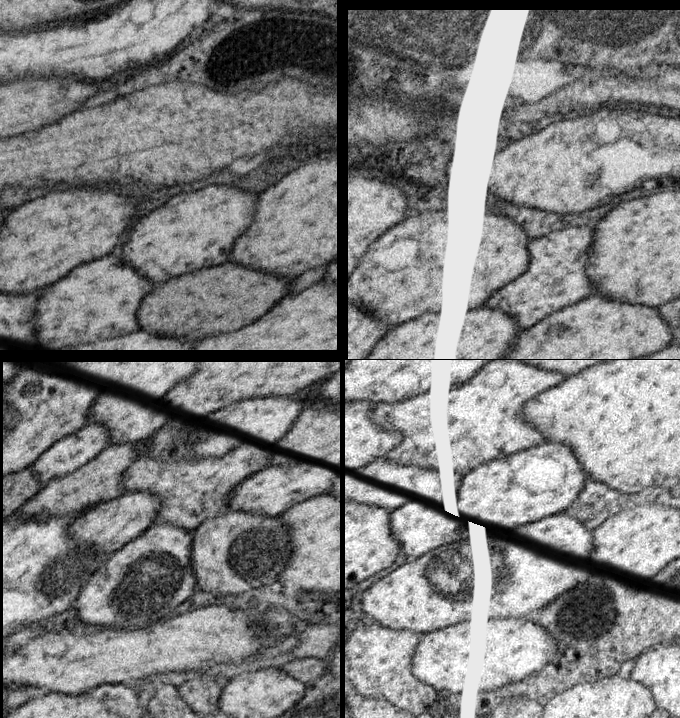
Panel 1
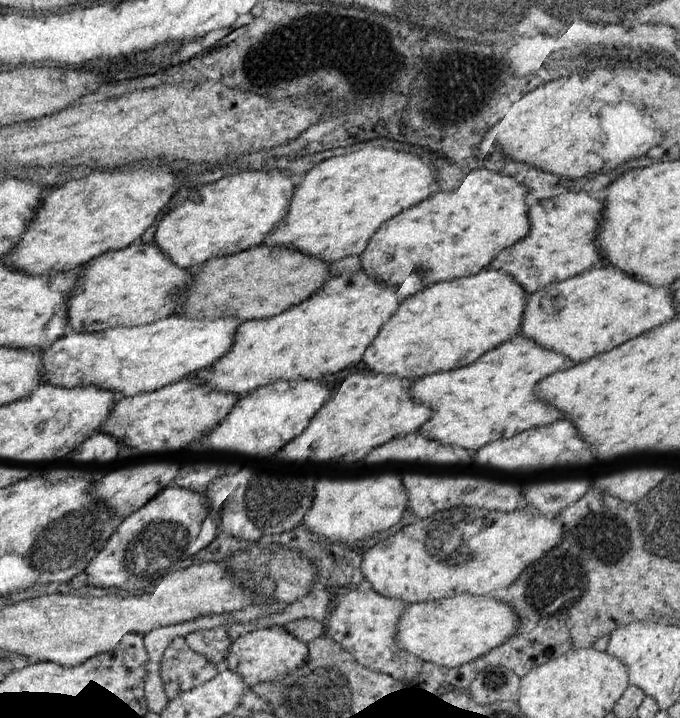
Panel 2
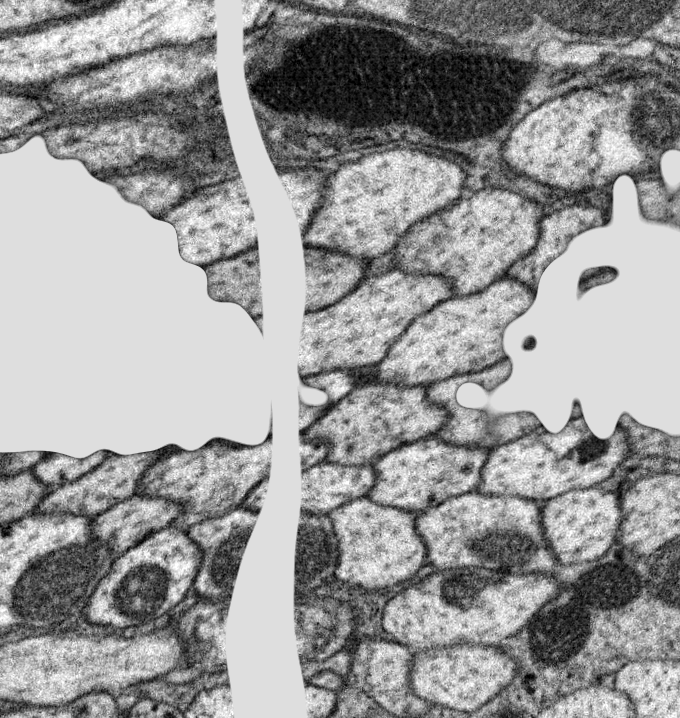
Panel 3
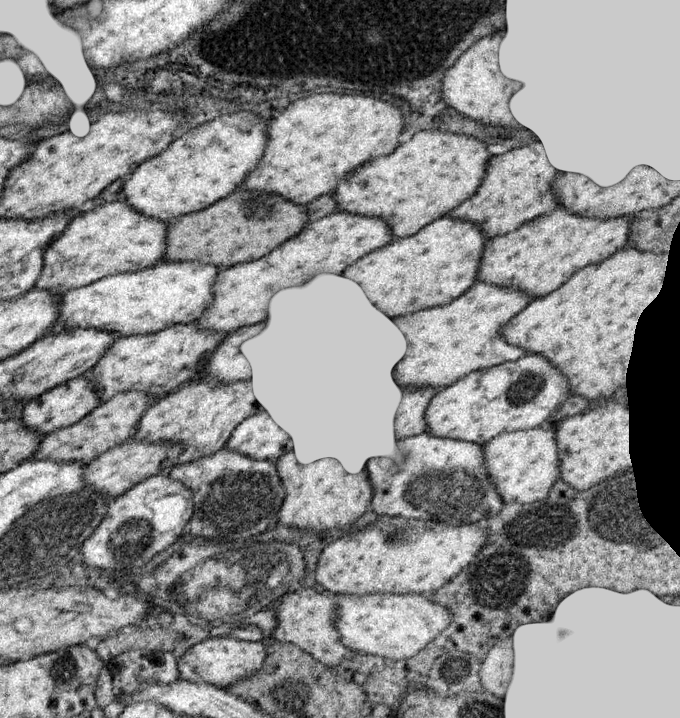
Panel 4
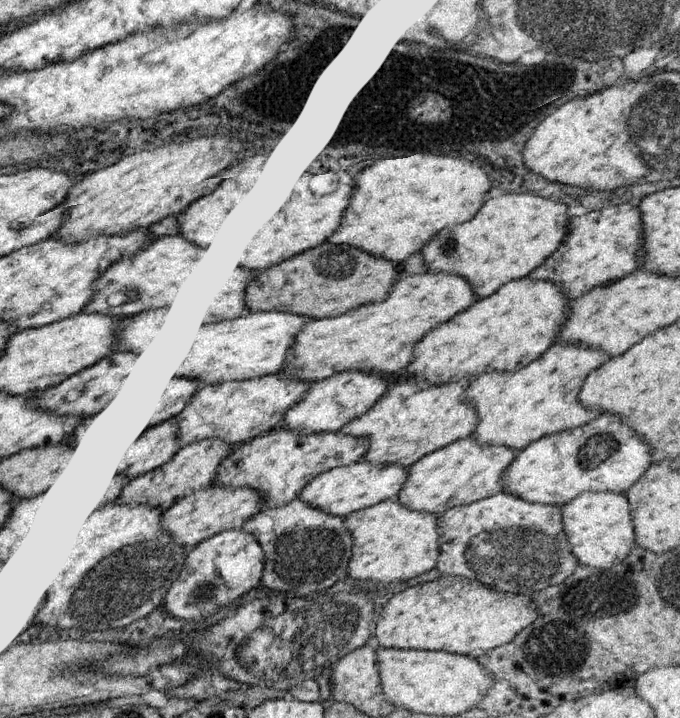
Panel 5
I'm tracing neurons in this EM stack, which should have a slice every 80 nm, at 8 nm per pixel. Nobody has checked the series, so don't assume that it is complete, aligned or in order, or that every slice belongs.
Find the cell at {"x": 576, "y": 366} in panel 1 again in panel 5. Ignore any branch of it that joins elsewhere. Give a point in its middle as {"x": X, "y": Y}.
{"x": 610, "y": 319}

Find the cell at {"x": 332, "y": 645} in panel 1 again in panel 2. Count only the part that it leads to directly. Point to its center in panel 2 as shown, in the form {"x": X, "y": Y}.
{"x": 315, "y": 603}

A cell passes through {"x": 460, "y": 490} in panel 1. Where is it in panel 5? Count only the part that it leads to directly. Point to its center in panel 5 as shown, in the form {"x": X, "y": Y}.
{"x": 603, "y": 456}

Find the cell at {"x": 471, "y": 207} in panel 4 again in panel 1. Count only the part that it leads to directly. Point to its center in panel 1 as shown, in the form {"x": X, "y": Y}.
{"x": 554, "y": 278}

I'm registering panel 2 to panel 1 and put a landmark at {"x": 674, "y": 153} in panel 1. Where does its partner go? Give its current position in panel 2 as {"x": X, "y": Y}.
{"x": 675, "y": 120}

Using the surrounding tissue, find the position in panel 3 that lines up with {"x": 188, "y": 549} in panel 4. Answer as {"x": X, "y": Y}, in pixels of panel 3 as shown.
{"x": 198, "y": 600}

